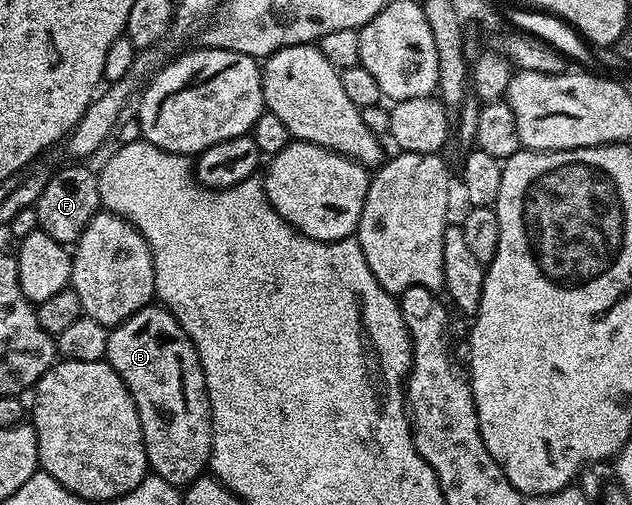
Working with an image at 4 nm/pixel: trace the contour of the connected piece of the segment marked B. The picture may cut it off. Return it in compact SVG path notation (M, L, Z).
M153 302L126 318L121 324L115 325L108 334L106 362L120 375L134 398L144 435L149 469L166 482L177 486L190 485L198 477L205 475L212 458L212 411L208 405L204 371L196 347L192 345L186 330L176 321L174 314Z

